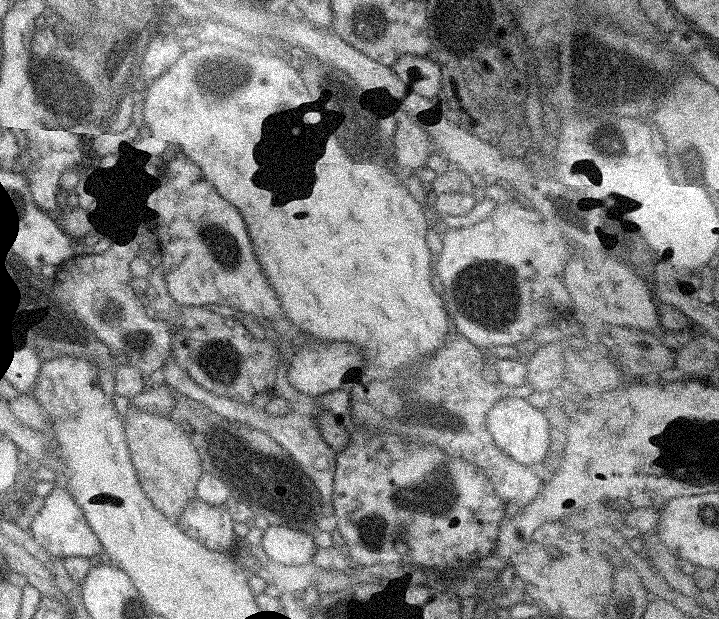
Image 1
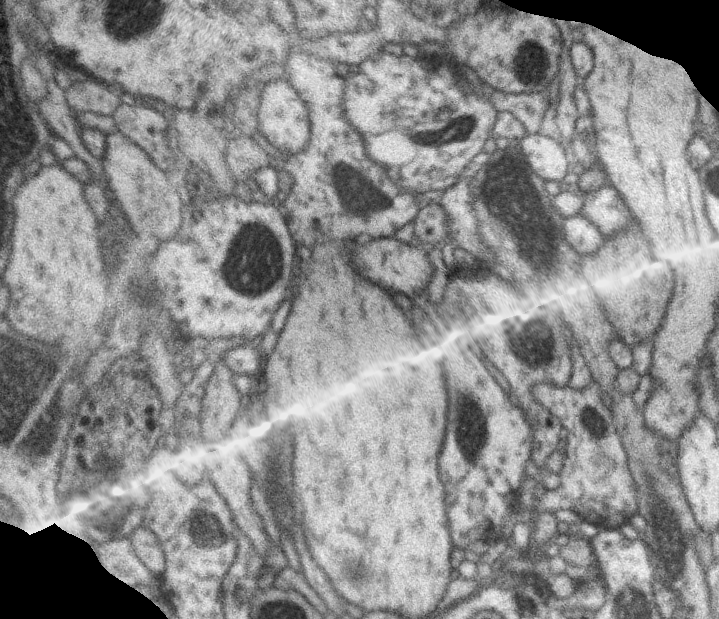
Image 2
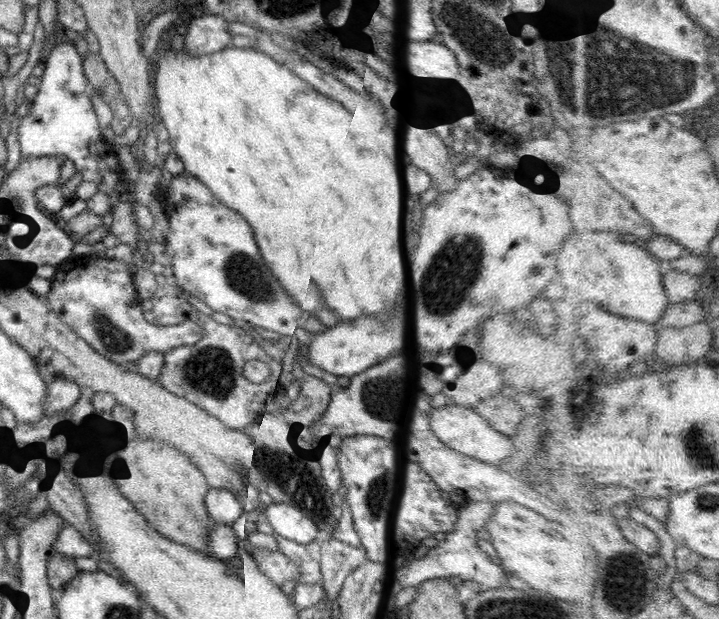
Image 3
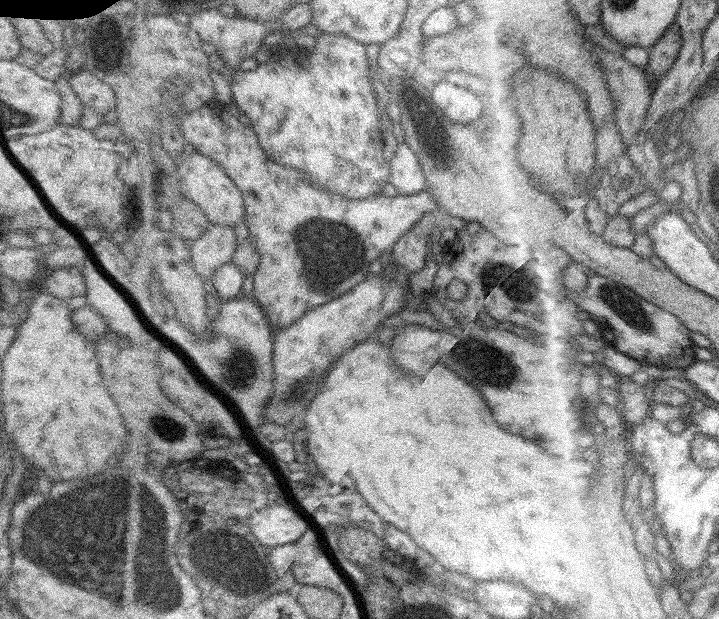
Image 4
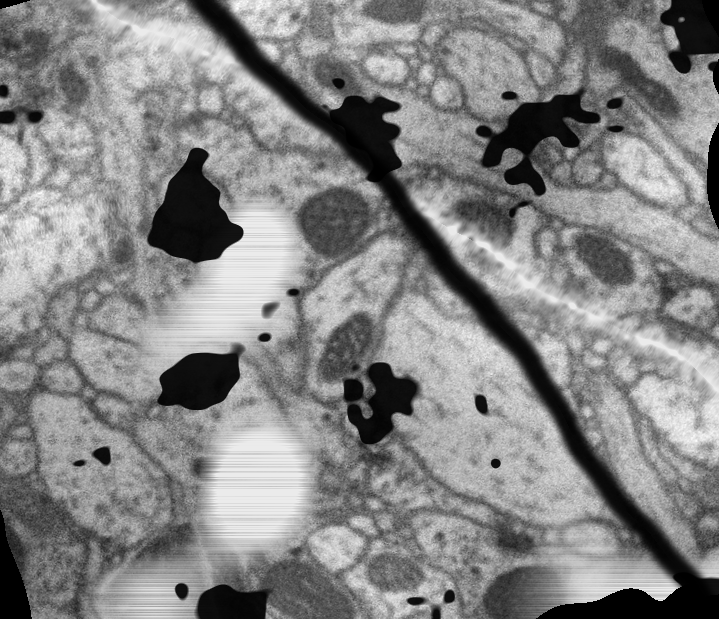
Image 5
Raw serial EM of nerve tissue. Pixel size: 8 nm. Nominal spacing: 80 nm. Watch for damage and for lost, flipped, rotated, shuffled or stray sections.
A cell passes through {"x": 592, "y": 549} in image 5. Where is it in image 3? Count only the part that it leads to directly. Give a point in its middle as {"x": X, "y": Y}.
{"x": 206, "y": 34}

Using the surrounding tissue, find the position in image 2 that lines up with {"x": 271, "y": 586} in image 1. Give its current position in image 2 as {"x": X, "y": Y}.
{"x": 576, "y": 130}

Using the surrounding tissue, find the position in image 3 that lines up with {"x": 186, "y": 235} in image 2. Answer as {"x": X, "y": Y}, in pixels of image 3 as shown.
{"x": 542, "y": 250}

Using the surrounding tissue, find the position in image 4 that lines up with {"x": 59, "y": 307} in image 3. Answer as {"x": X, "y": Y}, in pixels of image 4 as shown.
{"x": 675, "y": 323}

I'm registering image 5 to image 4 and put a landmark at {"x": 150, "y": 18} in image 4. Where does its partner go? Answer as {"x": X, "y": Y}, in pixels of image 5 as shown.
{"x": 114, "y": 43}

